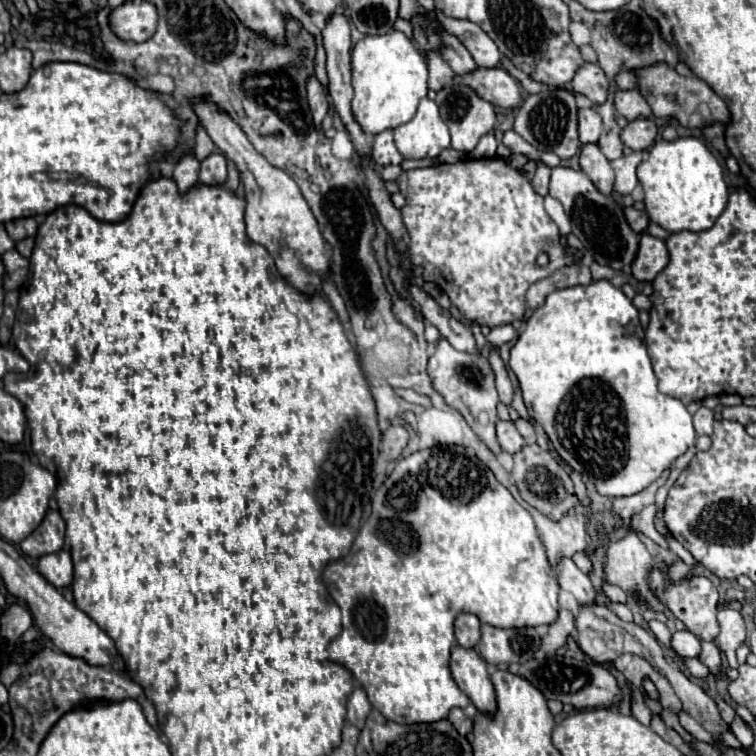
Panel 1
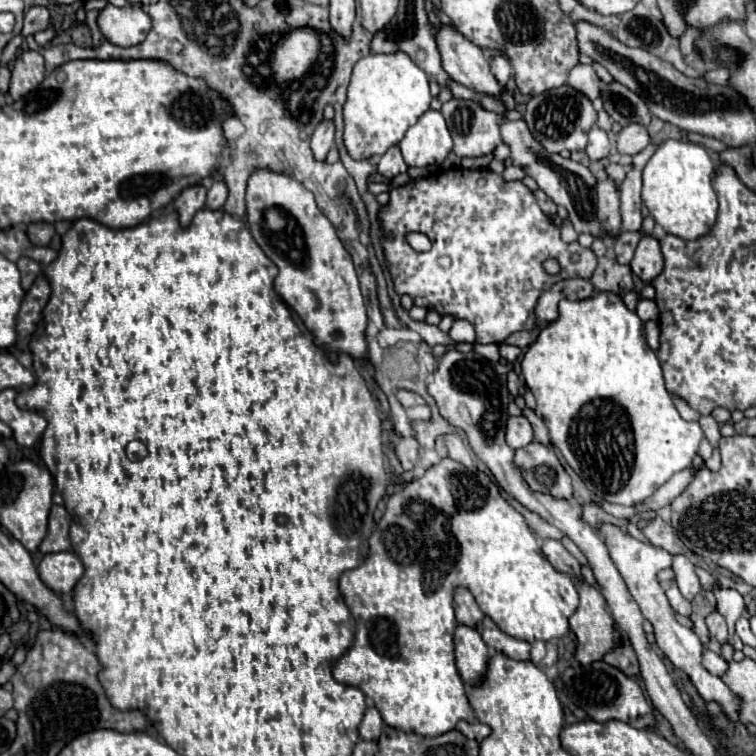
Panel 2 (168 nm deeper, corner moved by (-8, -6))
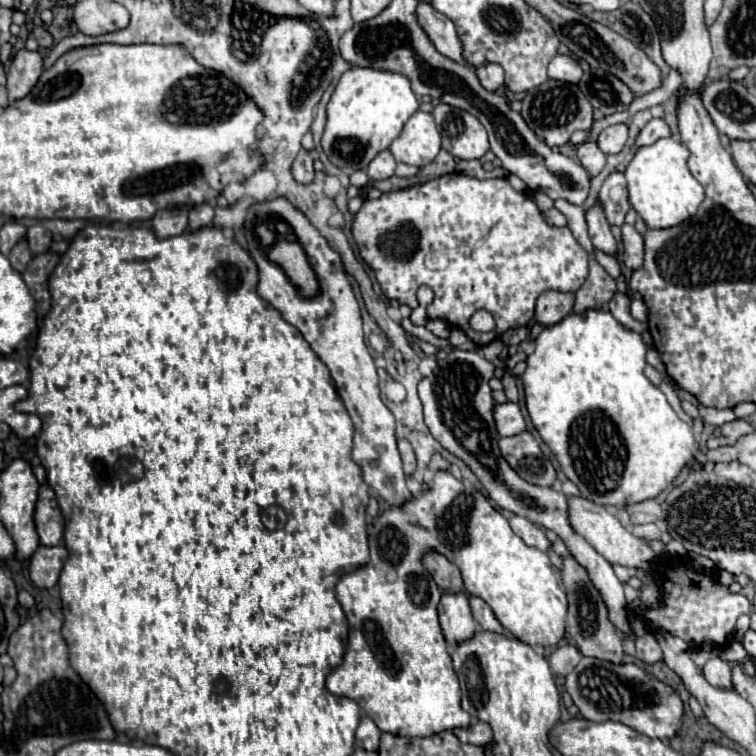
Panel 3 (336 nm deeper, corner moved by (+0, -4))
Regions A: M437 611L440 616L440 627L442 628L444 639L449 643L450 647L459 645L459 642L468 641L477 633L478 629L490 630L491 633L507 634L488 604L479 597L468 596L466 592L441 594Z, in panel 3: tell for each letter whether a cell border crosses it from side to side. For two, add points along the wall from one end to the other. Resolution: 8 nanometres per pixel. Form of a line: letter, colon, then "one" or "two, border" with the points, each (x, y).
A: two, border (468, 596), (470, 611), (478, 628)

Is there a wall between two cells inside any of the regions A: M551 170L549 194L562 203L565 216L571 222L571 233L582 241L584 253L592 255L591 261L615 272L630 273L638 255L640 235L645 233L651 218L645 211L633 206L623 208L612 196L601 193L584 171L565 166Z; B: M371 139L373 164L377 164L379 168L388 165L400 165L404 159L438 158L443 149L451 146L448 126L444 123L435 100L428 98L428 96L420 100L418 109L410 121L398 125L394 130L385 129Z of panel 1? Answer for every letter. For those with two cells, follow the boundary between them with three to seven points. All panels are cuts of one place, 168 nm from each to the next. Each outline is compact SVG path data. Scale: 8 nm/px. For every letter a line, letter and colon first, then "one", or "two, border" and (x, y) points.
A: two, border (623, 208), (622, 210), (629, 226), (639, 235)
B: two, border (393, 130), (393, 143), (404, 158)

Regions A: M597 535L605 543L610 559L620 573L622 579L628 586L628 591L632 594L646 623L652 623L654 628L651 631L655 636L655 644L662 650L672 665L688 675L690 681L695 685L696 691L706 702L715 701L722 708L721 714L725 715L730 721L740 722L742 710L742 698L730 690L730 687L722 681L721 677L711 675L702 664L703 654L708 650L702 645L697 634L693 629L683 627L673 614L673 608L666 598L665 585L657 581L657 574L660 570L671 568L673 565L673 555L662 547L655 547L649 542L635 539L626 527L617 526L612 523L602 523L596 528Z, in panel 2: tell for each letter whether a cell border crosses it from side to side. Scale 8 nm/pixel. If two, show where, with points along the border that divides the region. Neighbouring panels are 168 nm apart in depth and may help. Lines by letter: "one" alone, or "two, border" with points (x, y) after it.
A: one

